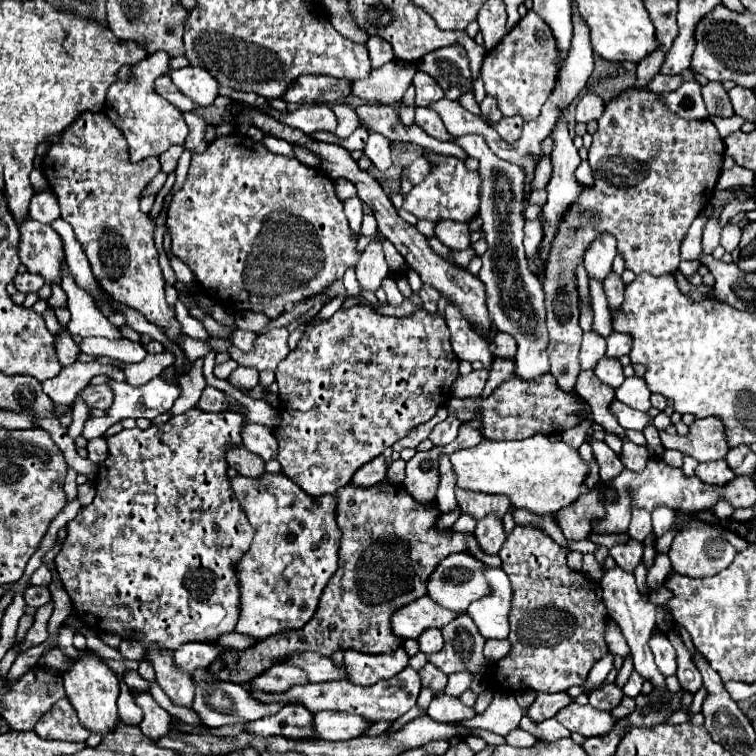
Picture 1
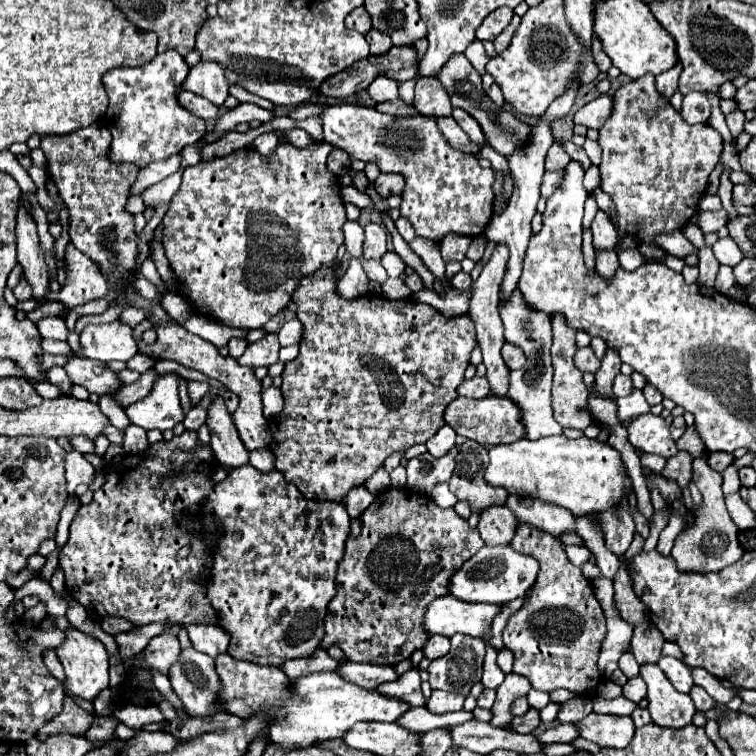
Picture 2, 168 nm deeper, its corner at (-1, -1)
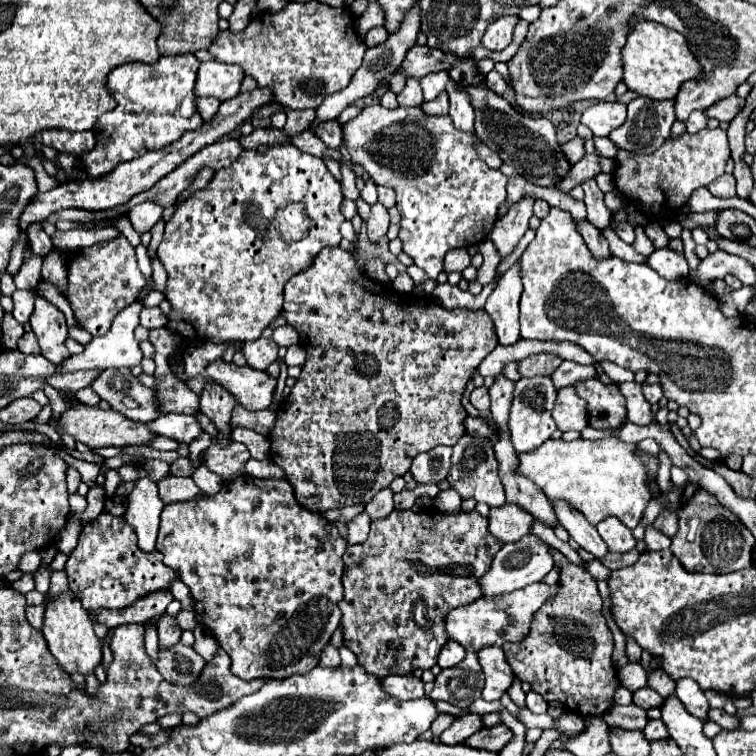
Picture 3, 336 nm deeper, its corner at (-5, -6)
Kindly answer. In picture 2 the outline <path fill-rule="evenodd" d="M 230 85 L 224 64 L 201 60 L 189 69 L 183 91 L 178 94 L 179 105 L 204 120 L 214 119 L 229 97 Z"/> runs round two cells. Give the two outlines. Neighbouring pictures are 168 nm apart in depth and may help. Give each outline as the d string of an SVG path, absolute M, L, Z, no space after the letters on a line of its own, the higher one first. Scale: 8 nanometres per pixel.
M200 61L189 69L183 90L205 97L217 107L229 97L230 83L225 74L225 65L217 61Z
M183 90L178 94L178 102L183 109L204 120L216 118L219 111L219 107L214 105L214 103L188 90Z

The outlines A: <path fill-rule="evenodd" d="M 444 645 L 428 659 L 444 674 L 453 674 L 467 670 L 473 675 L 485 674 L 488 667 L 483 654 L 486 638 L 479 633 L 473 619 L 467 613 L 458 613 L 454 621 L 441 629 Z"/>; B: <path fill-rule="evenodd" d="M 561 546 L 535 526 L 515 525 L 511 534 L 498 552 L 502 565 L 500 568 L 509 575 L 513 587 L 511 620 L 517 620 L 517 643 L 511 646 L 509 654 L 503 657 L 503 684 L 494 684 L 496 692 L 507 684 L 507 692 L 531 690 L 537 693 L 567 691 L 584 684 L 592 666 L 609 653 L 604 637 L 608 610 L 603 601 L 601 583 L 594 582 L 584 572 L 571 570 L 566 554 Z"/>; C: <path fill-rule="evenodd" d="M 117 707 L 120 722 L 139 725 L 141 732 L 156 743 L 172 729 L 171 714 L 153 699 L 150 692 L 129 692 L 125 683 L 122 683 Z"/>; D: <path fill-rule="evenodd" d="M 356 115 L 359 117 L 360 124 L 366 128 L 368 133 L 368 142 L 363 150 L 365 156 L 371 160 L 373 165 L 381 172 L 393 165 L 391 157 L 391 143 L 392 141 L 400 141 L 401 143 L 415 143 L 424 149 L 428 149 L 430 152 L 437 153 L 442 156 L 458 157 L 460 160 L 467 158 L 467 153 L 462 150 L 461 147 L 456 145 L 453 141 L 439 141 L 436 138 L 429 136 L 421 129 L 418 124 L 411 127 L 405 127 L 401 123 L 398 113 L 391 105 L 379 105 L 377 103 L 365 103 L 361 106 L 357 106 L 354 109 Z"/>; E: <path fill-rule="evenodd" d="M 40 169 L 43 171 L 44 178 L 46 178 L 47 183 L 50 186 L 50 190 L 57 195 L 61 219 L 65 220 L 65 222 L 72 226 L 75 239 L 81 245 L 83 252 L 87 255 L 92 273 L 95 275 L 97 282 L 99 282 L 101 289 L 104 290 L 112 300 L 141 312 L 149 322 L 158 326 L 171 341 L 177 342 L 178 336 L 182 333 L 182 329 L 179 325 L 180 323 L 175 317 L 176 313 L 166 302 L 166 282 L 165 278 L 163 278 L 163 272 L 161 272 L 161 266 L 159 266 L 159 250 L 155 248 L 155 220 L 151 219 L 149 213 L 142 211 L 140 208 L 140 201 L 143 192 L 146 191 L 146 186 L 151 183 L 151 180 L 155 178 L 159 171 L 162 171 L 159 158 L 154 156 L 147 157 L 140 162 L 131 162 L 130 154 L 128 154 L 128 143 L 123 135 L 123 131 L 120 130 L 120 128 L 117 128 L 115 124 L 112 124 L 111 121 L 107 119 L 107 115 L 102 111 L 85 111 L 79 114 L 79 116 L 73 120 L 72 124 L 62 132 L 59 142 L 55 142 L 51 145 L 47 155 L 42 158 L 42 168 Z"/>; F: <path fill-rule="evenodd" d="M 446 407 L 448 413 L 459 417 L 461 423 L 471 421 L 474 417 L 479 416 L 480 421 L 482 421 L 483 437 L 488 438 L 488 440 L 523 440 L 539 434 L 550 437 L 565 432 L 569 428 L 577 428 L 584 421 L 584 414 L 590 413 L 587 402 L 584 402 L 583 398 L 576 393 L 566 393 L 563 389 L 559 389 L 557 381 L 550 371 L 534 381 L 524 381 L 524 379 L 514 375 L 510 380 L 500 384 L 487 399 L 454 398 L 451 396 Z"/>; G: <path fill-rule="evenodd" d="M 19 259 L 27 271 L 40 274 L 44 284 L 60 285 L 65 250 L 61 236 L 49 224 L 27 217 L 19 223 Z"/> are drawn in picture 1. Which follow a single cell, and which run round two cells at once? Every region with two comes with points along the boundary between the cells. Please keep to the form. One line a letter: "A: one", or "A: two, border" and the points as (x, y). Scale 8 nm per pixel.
A: one
B: one
C: two, border (131, 692), (130, 695), (134, 703), (142, 712), (142, 719), (139, 724)
D: two, border (369, 132), (371, 130), (380, 132), (392, 140)
E: one
F: one
G: one

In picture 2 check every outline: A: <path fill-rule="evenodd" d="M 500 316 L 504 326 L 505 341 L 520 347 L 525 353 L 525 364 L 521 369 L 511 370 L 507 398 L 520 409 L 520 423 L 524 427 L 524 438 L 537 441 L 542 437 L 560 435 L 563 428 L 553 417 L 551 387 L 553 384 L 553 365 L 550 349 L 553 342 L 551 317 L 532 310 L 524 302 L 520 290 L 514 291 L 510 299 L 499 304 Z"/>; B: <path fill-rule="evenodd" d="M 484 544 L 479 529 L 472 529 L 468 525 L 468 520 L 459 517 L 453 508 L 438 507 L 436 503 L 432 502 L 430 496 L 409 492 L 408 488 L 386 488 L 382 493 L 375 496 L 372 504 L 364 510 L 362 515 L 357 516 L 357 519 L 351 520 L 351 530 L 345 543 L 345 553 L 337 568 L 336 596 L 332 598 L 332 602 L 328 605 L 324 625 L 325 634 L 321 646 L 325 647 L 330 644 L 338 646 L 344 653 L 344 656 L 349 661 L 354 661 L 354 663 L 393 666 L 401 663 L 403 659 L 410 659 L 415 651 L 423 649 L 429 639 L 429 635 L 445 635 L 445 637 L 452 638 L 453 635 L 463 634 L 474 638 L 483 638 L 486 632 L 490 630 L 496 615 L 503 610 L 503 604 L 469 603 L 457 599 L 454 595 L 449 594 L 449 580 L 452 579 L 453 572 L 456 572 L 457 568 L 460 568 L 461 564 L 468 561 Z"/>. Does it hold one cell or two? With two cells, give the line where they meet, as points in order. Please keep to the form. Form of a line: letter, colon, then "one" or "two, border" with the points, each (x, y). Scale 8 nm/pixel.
A: one
B: two, border (449, 594), (437, 596), (427, 606), (423, 622), (424, 629), (429, 634)

